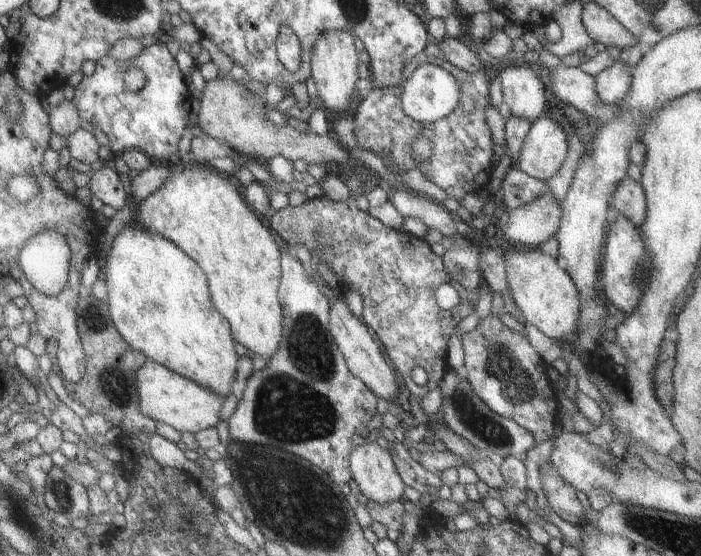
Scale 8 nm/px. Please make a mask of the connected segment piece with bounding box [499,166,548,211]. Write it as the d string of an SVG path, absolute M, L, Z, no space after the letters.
M511 166L500 184L502 200L506 203L508 211L522 207L528 202L532 203L547 192L547 182L540 181Z

